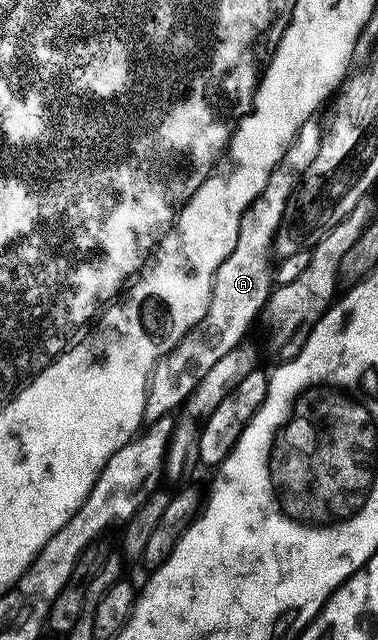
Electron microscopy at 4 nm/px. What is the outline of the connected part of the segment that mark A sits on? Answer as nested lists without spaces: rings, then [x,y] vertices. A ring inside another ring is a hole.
[[[270,169],[263,192],[259,192],[257,199],[245,209],[231,256],[227,256],[227,260],[223,260],[223,264],[219,264],[219,268],[213,273],[213,291],[207,316],[203,316],[203,320],[199,320],[199,324],[195,324],[195,328],[191,328],[191,332],[181,338],[180,344],[159,359],[149,375],[149,388],[145,392],[146,423],[158,422],[184,406],[199,380],[207,376],[210,368],[222,356],[227,356],[231,348],[246,341],[245,333],[260,319],[261,311],[265,309],[265,303],[274,289],[275,281],[273,282],[273,274],[269,271],[269,253],[274,253],[277,229],[291,205],[289,197],[300,184],[301,180],[291,178],[287,182],[275,182],[275,171]]]

